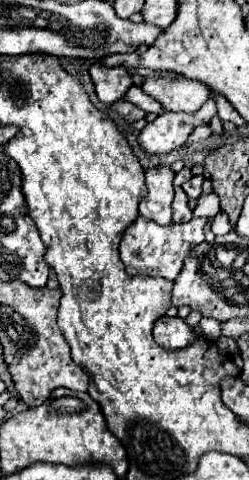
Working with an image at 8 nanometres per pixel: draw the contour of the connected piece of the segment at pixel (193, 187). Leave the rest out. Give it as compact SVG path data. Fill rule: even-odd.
M193 176L191 180L187 180L183 184L183 190L189 198L199 198L201 196L201 184L203 184L203 176Z

